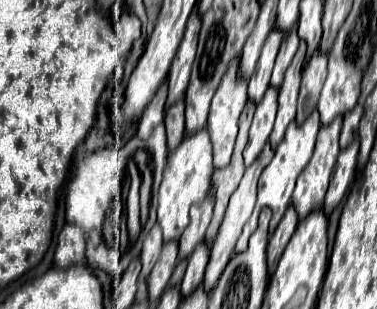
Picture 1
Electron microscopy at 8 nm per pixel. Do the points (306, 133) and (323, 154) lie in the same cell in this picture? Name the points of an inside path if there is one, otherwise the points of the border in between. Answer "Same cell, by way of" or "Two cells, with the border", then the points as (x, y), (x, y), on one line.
Two cells, with the border (291, 204), (291, 196), (297, 183), (298, 175), (302, 174), (302, 171), (312, 158), (317, 134), (321, 126)

